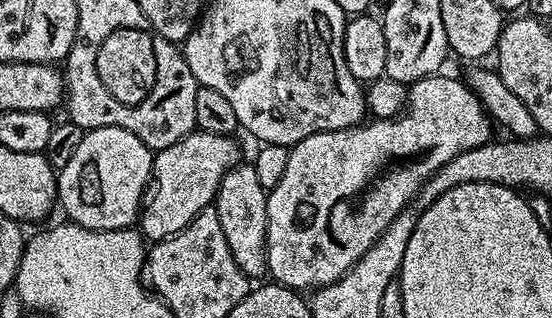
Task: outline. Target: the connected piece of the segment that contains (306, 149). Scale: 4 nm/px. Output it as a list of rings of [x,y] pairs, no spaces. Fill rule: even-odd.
[[[445,76],[424,77],[408,86],[409,102],[398,117],[369,119],[360,125],[352,125],[339,131],[316,133],[290,148],[287,167],[283,171],[283,179],[279,179],[279,183],[275,183],[275,187],[268,190],[267,193],[267,273],[276,284],[285,285],[291,291],[305,291],[301,289],[316,291],[335,283],[348,269],[352,269],[359,259],[363,259],[363,255],[367,255],[367,251],[377,242],[379,235],[383,235],[383,231],[388,225],[404,209],[410,208],[411,202],[420,193],[425,180],[431,175],[435,175],[435,171],[439,171],[439,167],[443,167],[443,163],[451,163],[451,159],[455,159],[455,155],[463,155],[463,151],[471,151],[471,147],[479,147],[489,142],[491,118],[486,113],[481,101],[468,88],[464,80],[457,78],[456,81],[453,77]]]

